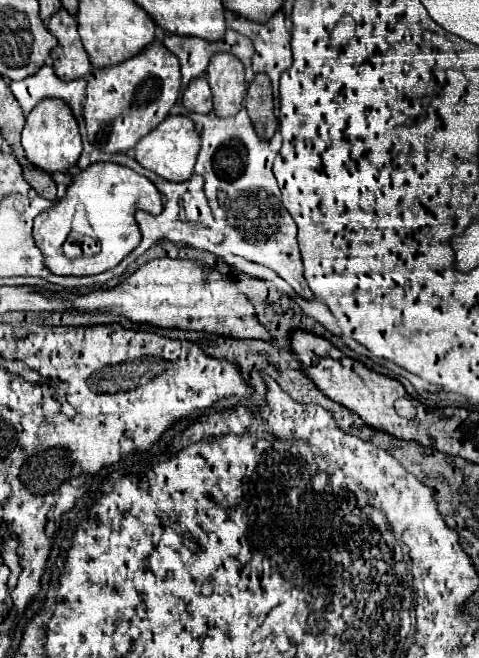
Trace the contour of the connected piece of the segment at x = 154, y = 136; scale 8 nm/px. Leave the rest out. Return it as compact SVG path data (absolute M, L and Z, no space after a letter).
M170 115L166 117L152 133L142 137L136 145L136 161L148 171L168 179L168 181L186 181L192 175L196 155L200 149L200 135L186 115Z

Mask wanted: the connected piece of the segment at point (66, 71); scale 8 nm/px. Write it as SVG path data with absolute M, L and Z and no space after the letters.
M60 9L48 21L48 29L58 39L58 47L52 51L56 75L64 81L72 81L88 75L92 63L88 59L86 49L82 47L76 19L66 9Z

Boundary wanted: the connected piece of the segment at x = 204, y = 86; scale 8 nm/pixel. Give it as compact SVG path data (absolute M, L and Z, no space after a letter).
M204 77L192 79L182 95L182 103L188 111L210 113L212 111L212 95L210 95L208 81Z

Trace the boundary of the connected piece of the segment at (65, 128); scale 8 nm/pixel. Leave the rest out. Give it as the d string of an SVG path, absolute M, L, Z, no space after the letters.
M46 97L26 115L26 125L22 131L22 147L26 151L26 157L30 163L36 163L40 169L46 169L46 173L62 171L66 173L70 165L76 165L80 153L82 153L82 139L80 139L80 127L76 123L76 117L72 115L70 105L56 97Z

